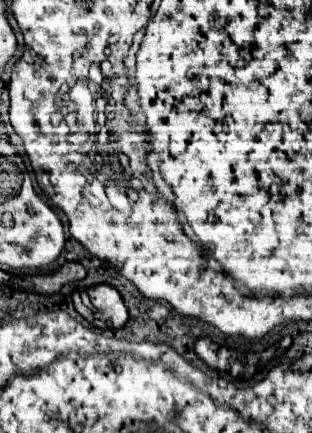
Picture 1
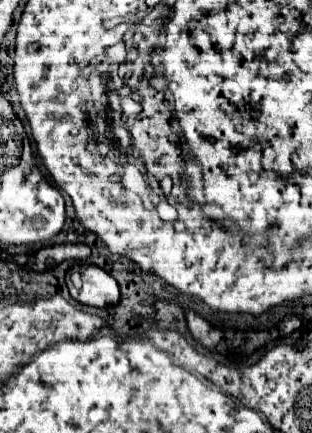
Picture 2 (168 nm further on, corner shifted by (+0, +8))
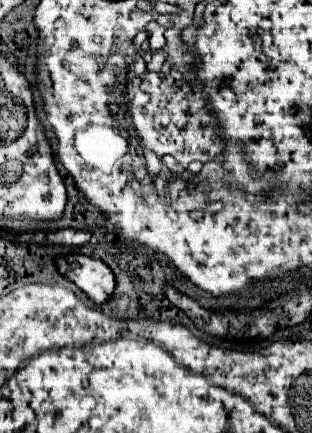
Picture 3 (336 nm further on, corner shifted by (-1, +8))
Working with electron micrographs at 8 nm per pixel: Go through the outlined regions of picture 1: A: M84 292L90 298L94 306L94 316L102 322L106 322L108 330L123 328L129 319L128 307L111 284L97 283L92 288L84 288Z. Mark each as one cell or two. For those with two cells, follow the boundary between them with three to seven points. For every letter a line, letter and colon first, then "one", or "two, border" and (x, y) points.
A: one

